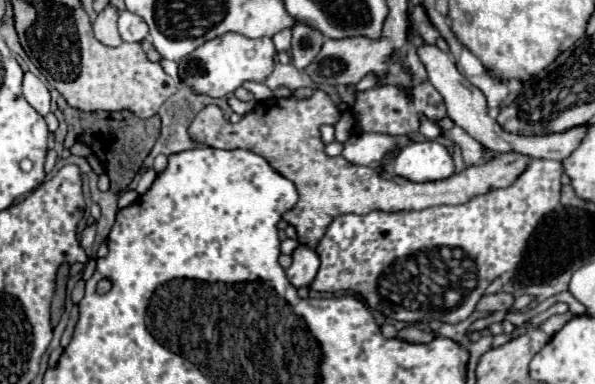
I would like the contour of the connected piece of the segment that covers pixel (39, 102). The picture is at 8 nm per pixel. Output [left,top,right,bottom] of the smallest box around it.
[23,72,51,116]

